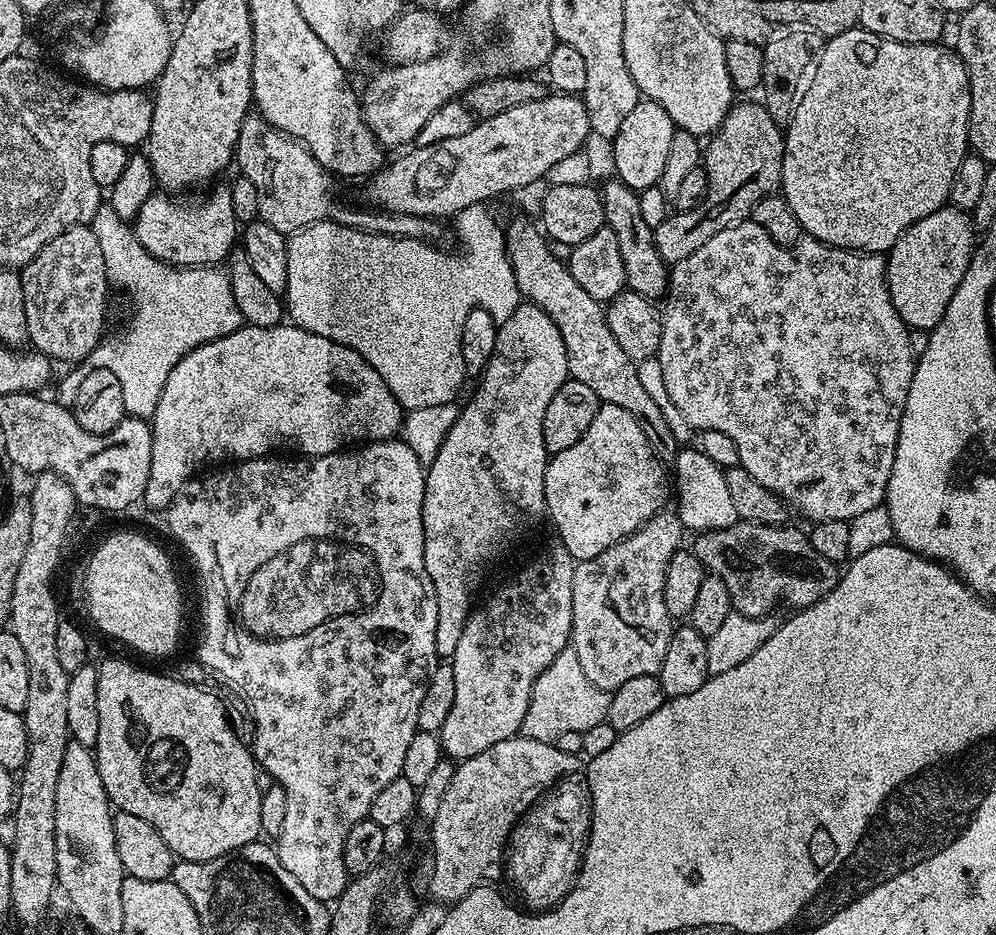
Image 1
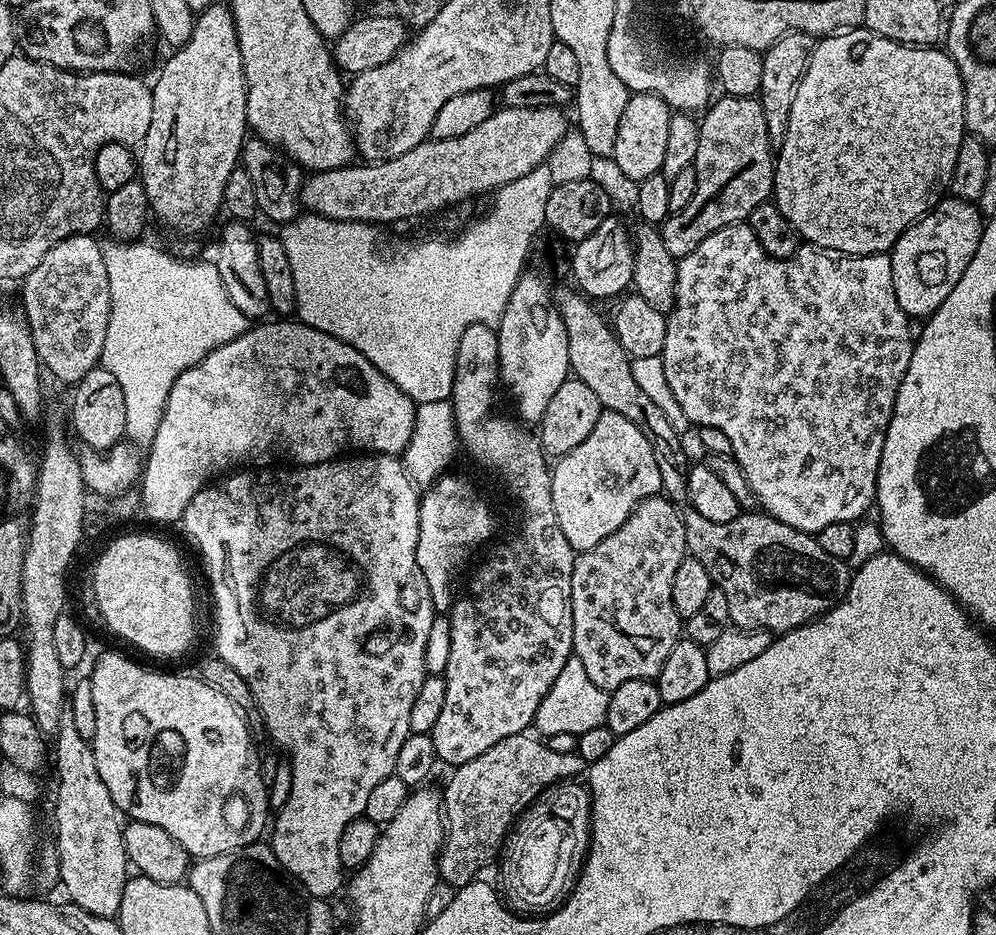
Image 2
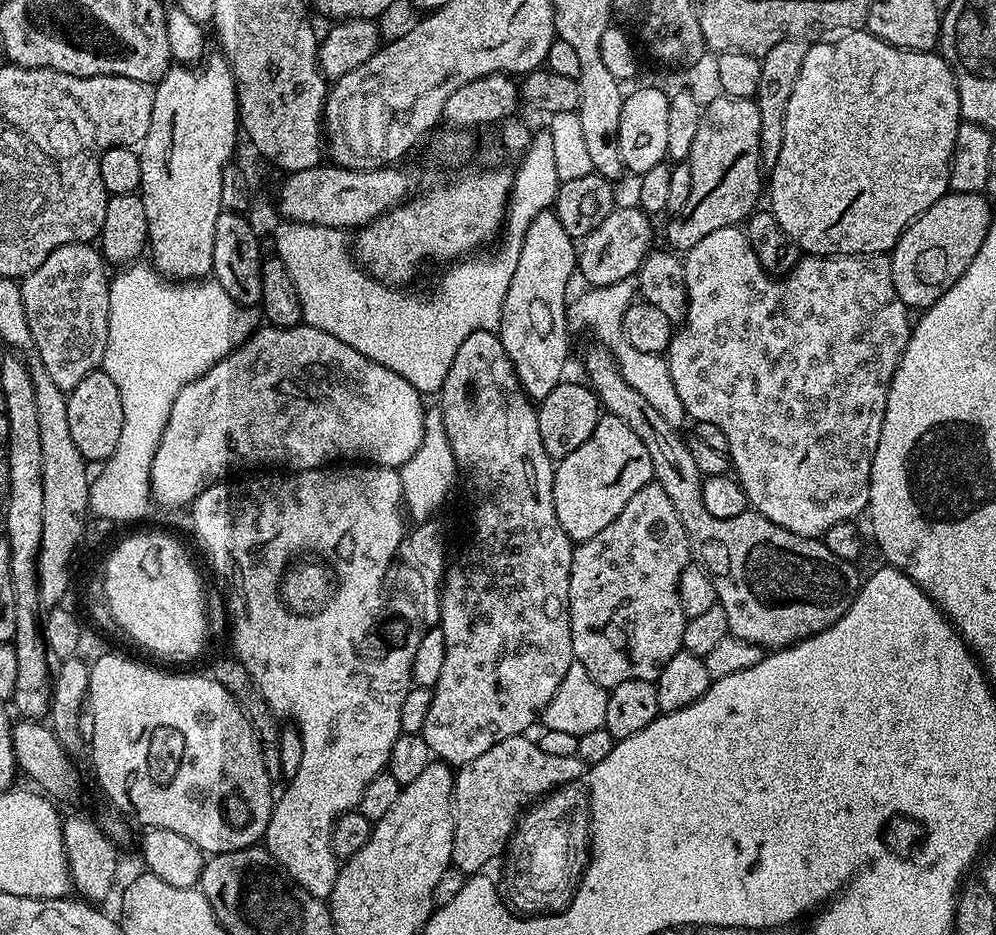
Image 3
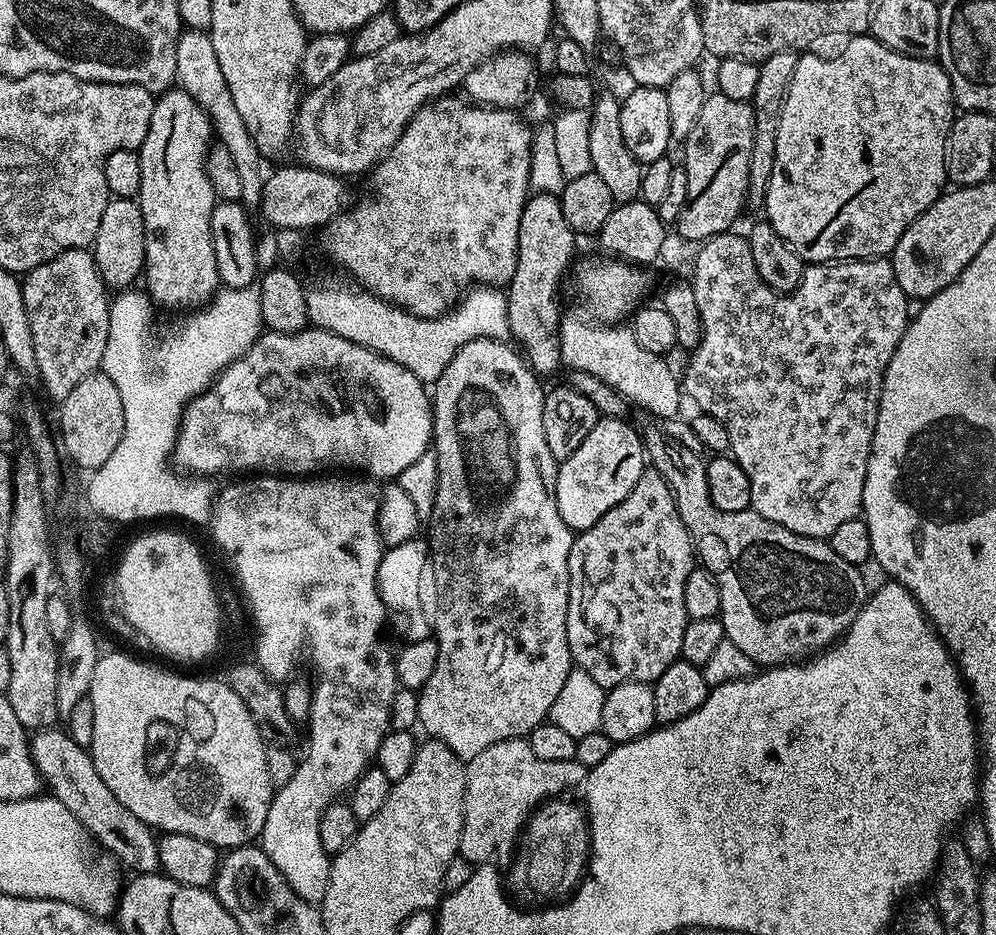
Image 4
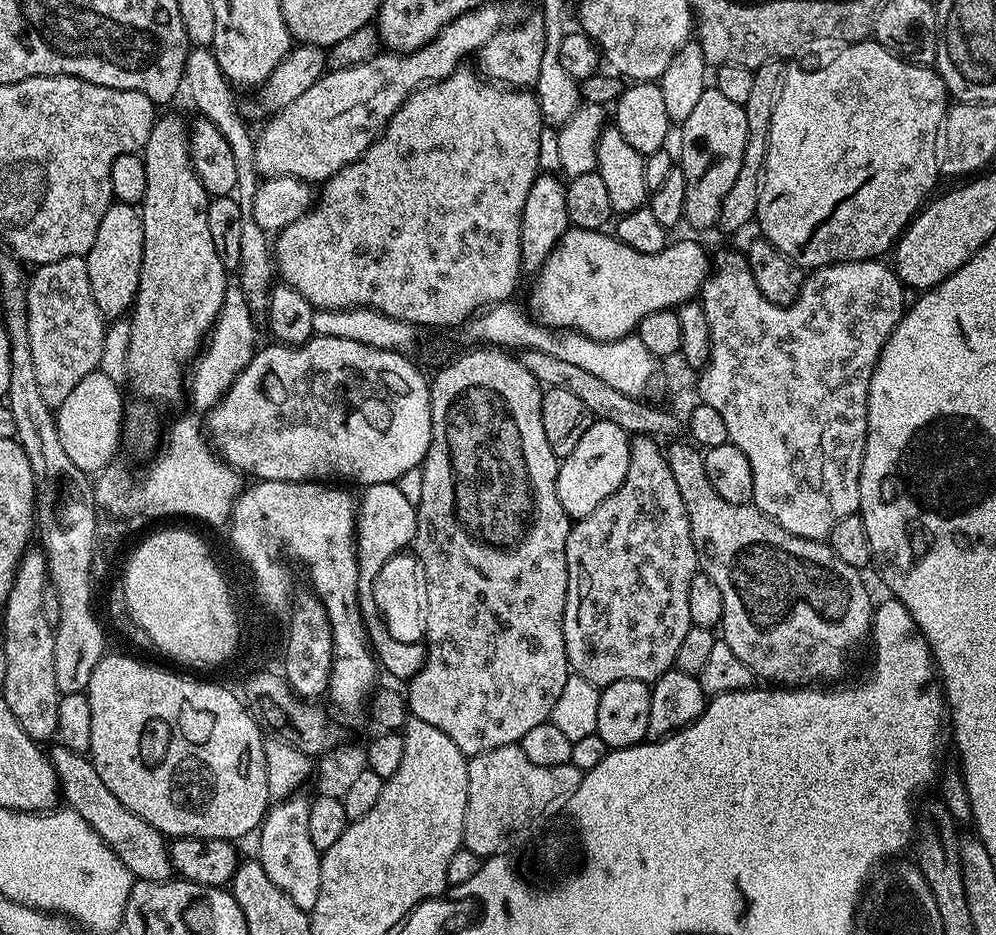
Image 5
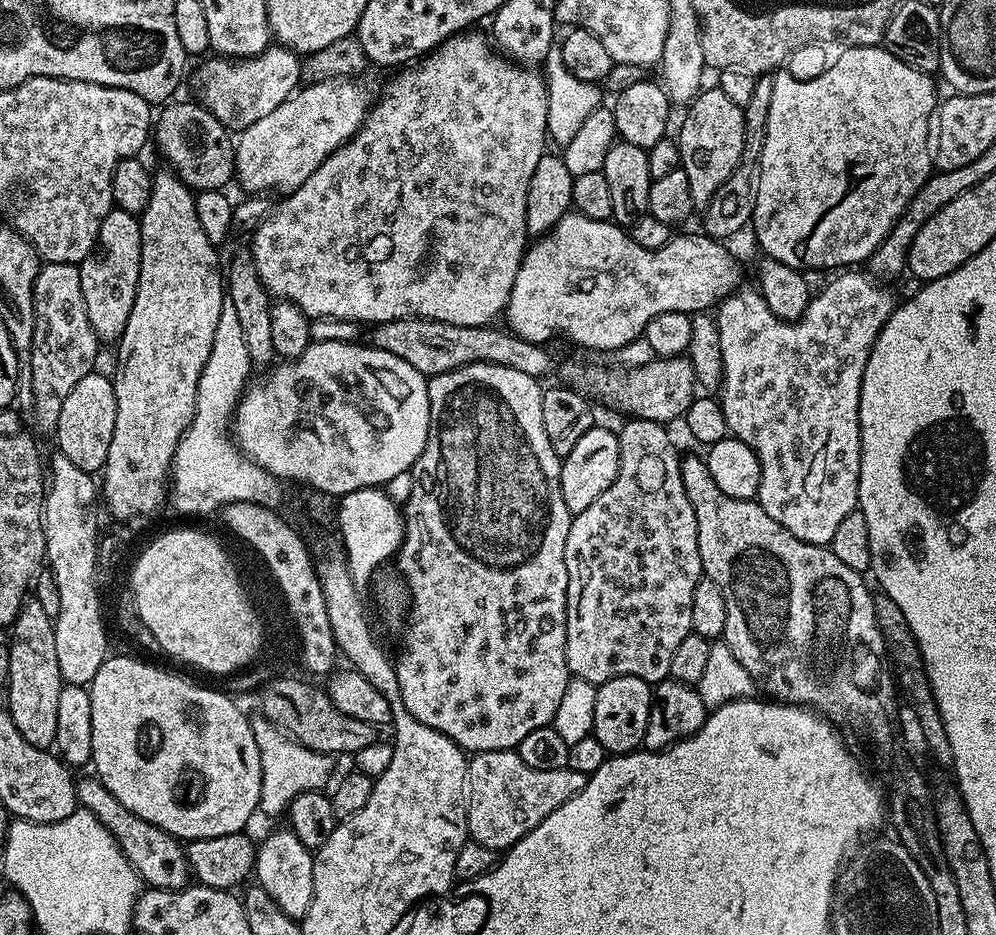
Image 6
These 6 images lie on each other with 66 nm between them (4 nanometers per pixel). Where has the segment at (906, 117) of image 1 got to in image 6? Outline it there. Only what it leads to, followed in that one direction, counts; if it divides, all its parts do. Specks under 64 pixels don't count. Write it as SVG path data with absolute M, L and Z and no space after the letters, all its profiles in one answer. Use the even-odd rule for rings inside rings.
M883 46L875 48L849 48L845 47L844 52L825 72L820 72L817 76L812 76L809 80L799 80L796 76L780 70L772 76L774 82L774 94L770 94L770 118L766 118L766 142L762 146L762 154L760 155L760 166L756 174L756 201L754 202L754 210L752 211L751 231L756 231L756 240L760 243L761 253L764 256L774 258L778 262L786 262L786 266L794 266L801 270L809 270L808 268L836 268L832 270L844 270L849 266L860 266L867 261L869 256L874 254L874 250L878 250L878 246L890 234L893 226L900 220L900 215L908 209L908 203L914 198L914 194L918 194L918 190L928 181L928 177L934 171L934 148L930 143L930 121L935 117L938 107L938 95L936 96L936 84L931 75L927 72L920 72L917 68L906 66L906 62L902 62L898 58L894 58L894 54L890 54Z

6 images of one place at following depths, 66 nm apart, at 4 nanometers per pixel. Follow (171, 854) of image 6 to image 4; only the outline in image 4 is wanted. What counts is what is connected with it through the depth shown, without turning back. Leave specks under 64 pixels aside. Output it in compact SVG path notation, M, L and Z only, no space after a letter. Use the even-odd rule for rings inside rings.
M56 726L42 728L33 731L30 736L32 761L38 770L41 781L46 785L47 791L55 800L62 802L62 806L66 806L66 810L70 810L70 814L74 814L74 818L78 818L78 822L83 826L84 831L95 843L97 840L114 859L121 860L129 868L129 873L155 873L160 868L157 833L147 824L143 824L135 814L130 814L130 810L126 810L126 806L122 806L122 802L118 802L118 798L114 798L114 794L110 794L106 782L102 782L98 770L94 770L91 751L85 745L74 742L74 738L69 736L67 731L60 729L59 732L58 729L59 727Z

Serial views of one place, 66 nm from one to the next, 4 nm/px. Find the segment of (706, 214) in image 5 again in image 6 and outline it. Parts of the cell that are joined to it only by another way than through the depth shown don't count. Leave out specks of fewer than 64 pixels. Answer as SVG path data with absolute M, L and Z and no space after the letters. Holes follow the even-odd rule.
M718 86L705 87L700 95L687 105L684 121L680 124L680 167L690 178L690 198L693 209L708 207L710 198L734 174L740 164L744 149L744 109L734 106L734 101Z

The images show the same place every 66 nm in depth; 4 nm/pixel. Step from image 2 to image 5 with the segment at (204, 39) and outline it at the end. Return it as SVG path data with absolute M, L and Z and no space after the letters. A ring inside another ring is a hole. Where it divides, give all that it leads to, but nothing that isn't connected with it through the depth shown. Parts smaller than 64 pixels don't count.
M157 115L156 124L150 130L150 138L146 146L142 149L144 165L146 166L146 194L140 208L140 217L144 227L144 249L142 250L142 274L138 282L136 291L136 302L130 309L130 327L128 329L128 363L126 365L126 384L132 387L132 392L140 400L149 400L152 404L176 404L180 400L180 395L186 392L186 368L184 363L191 361L193 357L201 351L205 343L206 334L211 333L212 325L215 324L220 316L220 311L224 305L224 296L230 287L229 269L222 266L222 258L214 250L214 241L210 238L210 226L206 226L206 214L208 213L209 194L202 186L192 163L188 157L188 129L185 121L180 121L176 116Z

